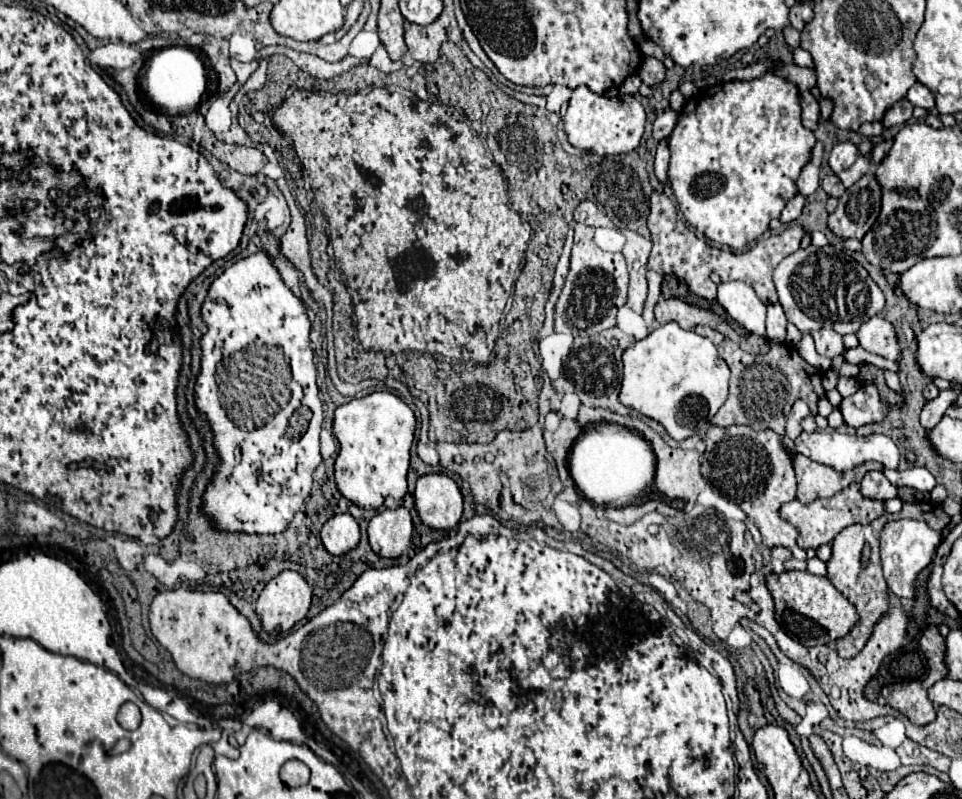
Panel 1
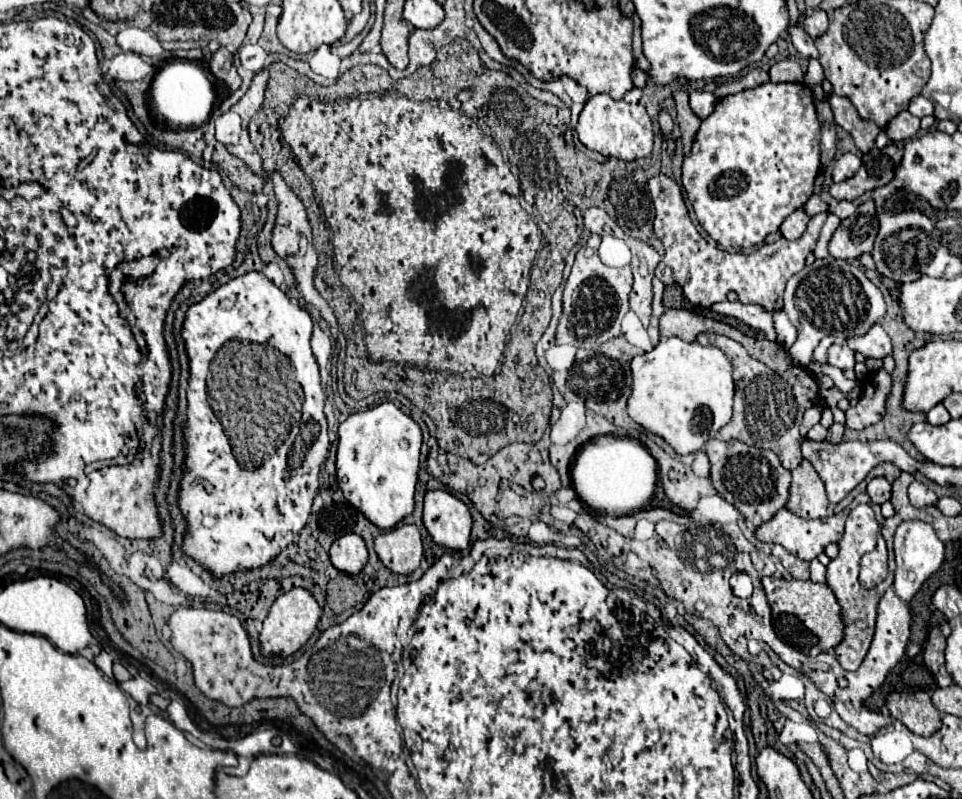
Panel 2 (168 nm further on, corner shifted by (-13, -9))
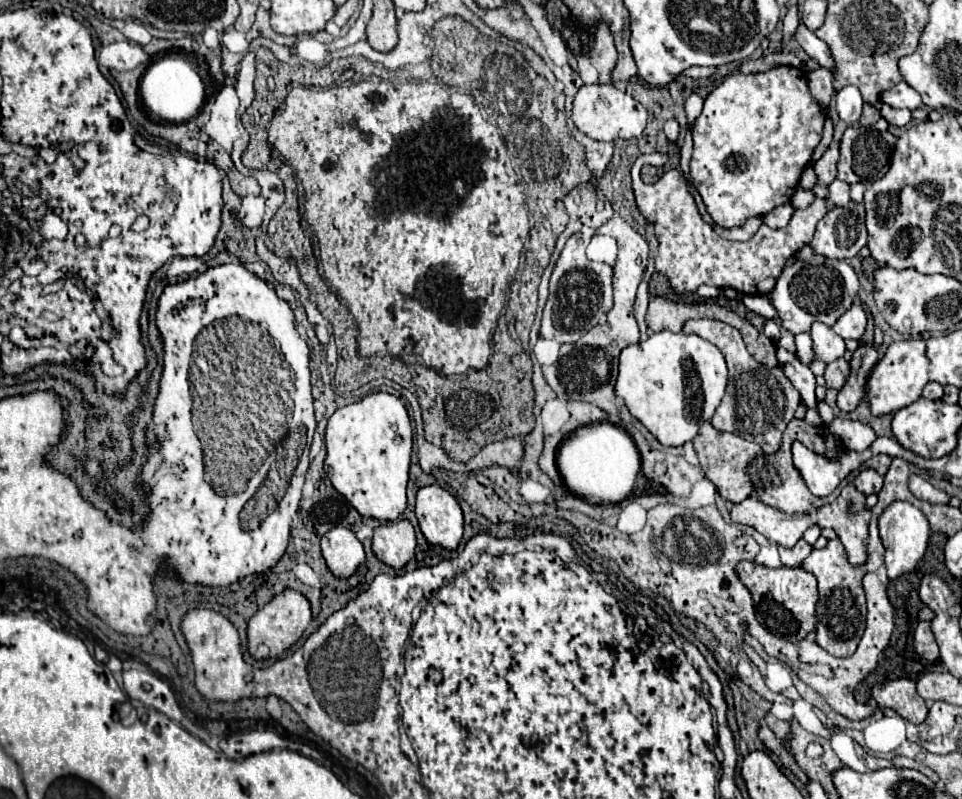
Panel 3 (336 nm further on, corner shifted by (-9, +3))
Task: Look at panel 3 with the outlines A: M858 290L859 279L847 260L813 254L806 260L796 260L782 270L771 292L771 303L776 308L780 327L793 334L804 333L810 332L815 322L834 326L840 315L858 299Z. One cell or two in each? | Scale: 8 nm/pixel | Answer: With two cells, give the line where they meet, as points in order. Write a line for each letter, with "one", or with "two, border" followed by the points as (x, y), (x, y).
A: one

